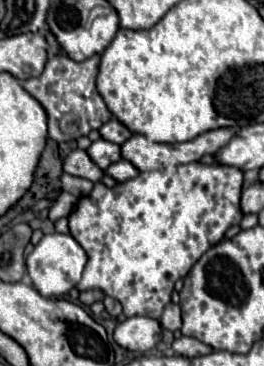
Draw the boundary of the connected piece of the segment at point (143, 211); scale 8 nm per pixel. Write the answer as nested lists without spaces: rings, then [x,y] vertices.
[[[199,161],[161,171],[143,171],[135,179],[117,183],[115,187],[97,181],[93,191],[85,195],[69,215],[69,231],[89,257],[77,289],[101,289],[123,305],[127,317],[145,315],[159,319],[165,305],[171,301],[175,281],[183,279],[197,259],[225,237],[229,227],[241,223],[241,189],[241,169],[229,165],[203,165]]]

